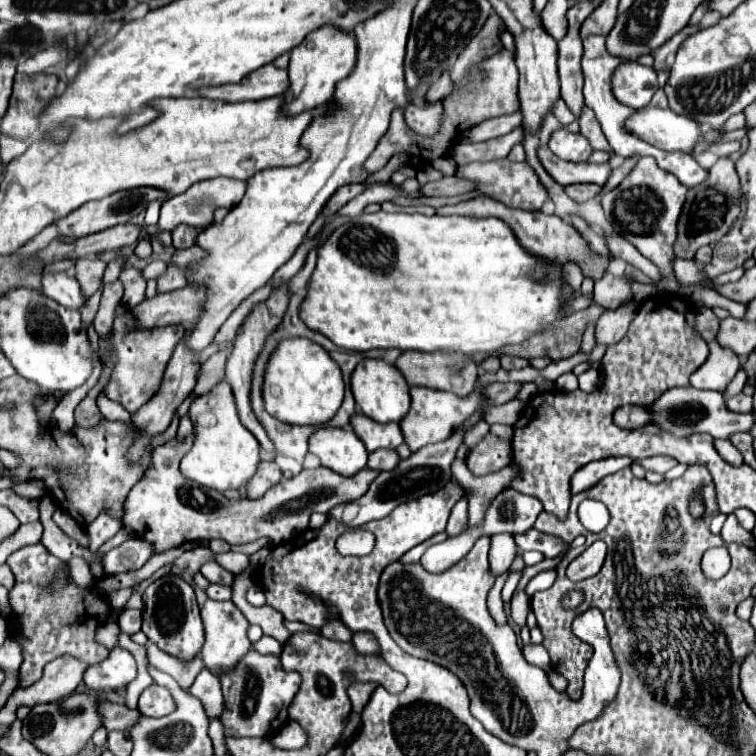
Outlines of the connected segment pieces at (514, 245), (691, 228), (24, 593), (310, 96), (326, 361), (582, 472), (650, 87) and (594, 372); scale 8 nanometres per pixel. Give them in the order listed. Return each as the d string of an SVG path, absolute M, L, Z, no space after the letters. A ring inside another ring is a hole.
M380 209L378 213L372 213L372 215L362 213L360 217L348 221L346 225L340 225L338 229L334 229L334 233L330 233L330 237L326 239L326 245L318 249L318 263L310 277L306 299L300 305L300 319L312 331L326 335L334 345L346 351L370 351L370 349L394 349L394 347L400 351L414 349L414 351L430 353L430 351L440 349L440 351L458 351L464 355L472 355L478 351L496 351L504 345L526 341L536 331L542 331L546 325L562 317L562 307L568 305L570 301L564 301L560 297L560 289L564 287L560 275L562 275L560 265L542 261L538 257L532 257L528 251L524 251L518 239L514 237L512 229L500 219L494 219L494 217L472 219L472 217L458 217L458 215L426 217L418 213L386 213Z
M730 157L718 159L710 169L708 169L708 179L702 185L696 185L694 189L688 191L680 221L678 221L678 241L674 245L674 251L678 257L684 259L694 259L694 253L702 245L718 243L728 231L730 225L738 219L740 213L740 179L734 167L734 161Z
M30 545L16 553L12 553L6 561L16 577L14 587L8 593L10 615L8 615L8 633L14 639L20 639L22 645L22 671L18 687L30 687L42 677L42 669L56 657L70 655L88 665L100 663L108 657L108 649L96 643L96 631L110 617L110 603L96 589L80 589L72 583L68 573L68 563L60 561L52 553L46 551L44 545ZM54 573L66 573L66 585L62 589L54 589L54 593L46 593L46 581L54 577Z
M324 25L290 51L290 65L288 65L288 89L282 93L282 111L284 113L304 113L306 109L314 109L324 105L332 99L334 87L340 79L348 77L356 63L356 39L350 33L334 29L332 25Z
M282 339L268 359L264 385L264 407L272 417L290 425L322 425L330 421L344 399L344 379L332 357L310 339Z
M614 457L614 459L602 459L602 461L594 461L590 465L584 465L582 469L578 469L578 473L574 473L574 477L570 479L570 489L572 495L582 493L590 487L594 487L602 477L612 475L624 467L632 465L630 457Z
M636 61L620 63L614 69L614 77L610 85L612 85L612 93L616 101L620 101L622 105L630 109L646 107L658 89L656 71Z
M592 363L588 371L584 371L580 377L578 377L578 383L580 383L580 389L582 391L594 391L596 389L596 383L598 383L598 375L600 375L600 363Z

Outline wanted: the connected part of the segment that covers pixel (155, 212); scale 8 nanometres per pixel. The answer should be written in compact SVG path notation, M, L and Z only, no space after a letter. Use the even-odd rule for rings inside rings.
M152 201L152 203L148 203L145 211L145 224L156 225L158 215L160 215L160 207L162 207L162 203L164 203L164 201Z

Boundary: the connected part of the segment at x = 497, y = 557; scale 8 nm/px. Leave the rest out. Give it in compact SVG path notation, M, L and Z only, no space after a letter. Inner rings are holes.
M494 535L490 547L490 567L496 575L502 575L510 569L514 557L518 553L518 545L512 535Z

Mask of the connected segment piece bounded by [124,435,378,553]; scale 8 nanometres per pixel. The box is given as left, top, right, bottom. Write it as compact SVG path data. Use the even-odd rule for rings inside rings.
M192 435L182 443L172 439L152 453L152 467L144 479L138 481L128 499L124 525L130 525L138 537L146 537L154 545L156 553L178 547L186 541L210 541L224 539L230 545L250 543L260 537L272 537L276 545L286 543L294 529L308 529L308 519L314 511L328 513L334 505L356 501L366 493L370 483L378 477L374 469L362 469L354 477L344 477L326 467L302 469L292 479L268 489L260 499L226 499L214 489L206 489L180 473L180 459L190 449Z

